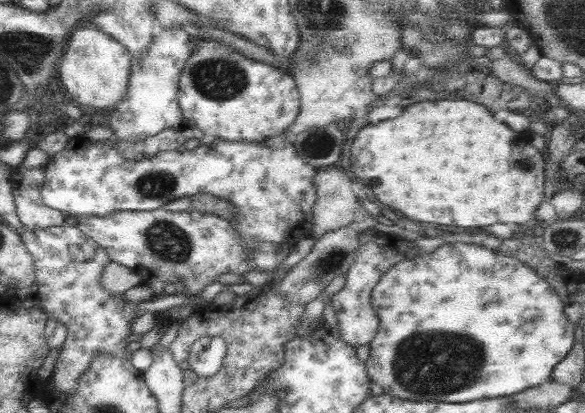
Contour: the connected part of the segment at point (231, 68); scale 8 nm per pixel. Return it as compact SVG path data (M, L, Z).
M196 38L196 42L180 71L178 81L176 99L184 127L196 128L202 134L209 134L226 142L249 143L259 143L265 138L282 135L288 127L292 127L299 111L298 91L292 78L283 69L244 58L244 55L236 53L229 46L211 39Z

